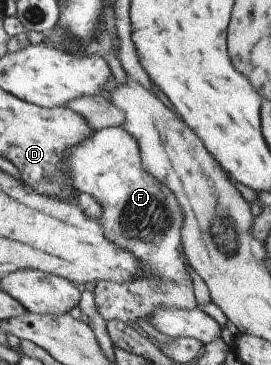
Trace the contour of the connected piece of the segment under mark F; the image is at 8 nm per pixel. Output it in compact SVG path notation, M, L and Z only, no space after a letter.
M121 127L99 129L87 140L81 141L68 151L60 165L60 171L68 176L70 185L73 185L77 192L85 192L99 203L102 211L97 222L102 228L103 236L117 248L124 249L131 253L131 256L135 256L145 274L125 283L96 281L92 293L97 312L104 322L116 320L136 325L136 320L149 321L150 315L157 307L194 309L197 305L193 298L193 285L183 263L180 241L183 222L180 206L176 202L175 195L163 183L144 171L137 141Z

